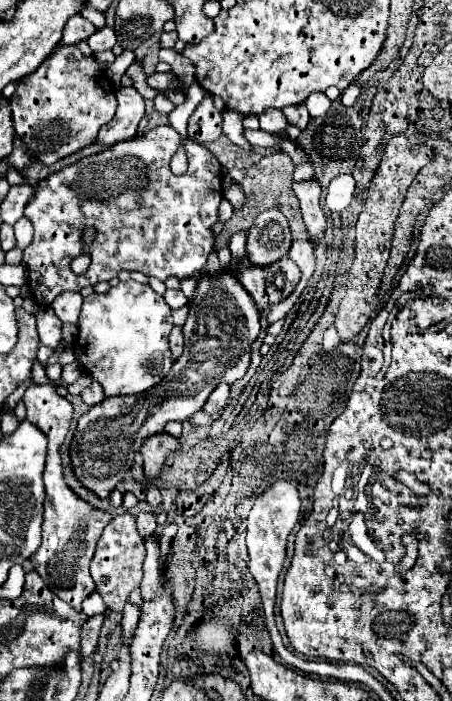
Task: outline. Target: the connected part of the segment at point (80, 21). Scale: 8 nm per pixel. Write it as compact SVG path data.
M75 15L73 19L67 21L61 41L63 41L63 45L75 45L83 39L89 39L89 35L93 35L95 31L97 31L97 27L93 23L89 23L81 15Z

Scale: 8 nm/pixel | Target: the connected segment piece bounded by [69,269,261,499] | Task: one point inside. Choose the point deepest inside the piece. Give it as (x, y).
(223, 322)

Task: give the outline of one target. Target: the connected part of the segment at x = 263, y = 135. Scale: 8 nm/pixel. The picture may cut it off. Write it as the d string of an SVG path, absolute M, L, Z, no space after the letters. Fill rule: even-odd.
M245 129L245 139L253 145L253 147L279 147L279 141L283 139L283 137L287 137L287 133L283 131L283 133L277 133L277 135L271 135L271 133L267 133L267 131L263 131L263 129L257 129L257 131L253 131L253 129Z

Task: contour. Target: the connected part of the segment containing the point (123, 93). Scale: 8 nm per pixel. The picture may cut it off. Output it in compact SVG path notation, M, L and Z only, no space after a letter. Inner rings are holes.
M119 87L117 101L119 101L119 107L115 117L111 119L111 123L105 125L105 129L101 129L97 137L97 141L101 143L115 145L119 141L133 139L137 135L137 125L145 115L143 97L135 91L135 87Z

